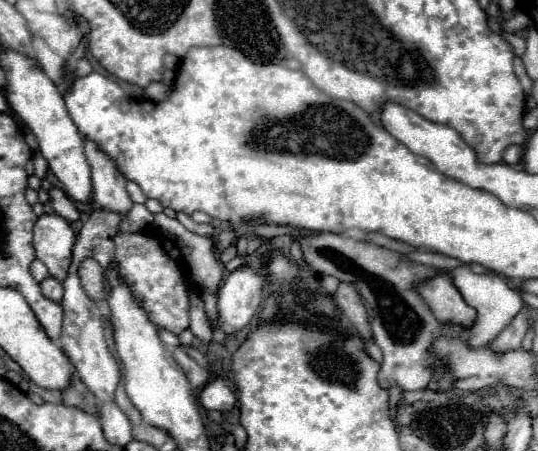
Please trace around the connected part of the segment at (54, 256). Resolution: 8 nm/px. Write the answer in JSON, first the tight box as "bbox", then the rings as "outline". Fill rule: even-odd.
{"bbox":[33,215,75,279],"outline":[[[41,215],[33,229],[33,247],[37,259],[43,261],[53,279],[65,279],[71,265],[71,251],[75,245],[75,231],[59,215]]]}

